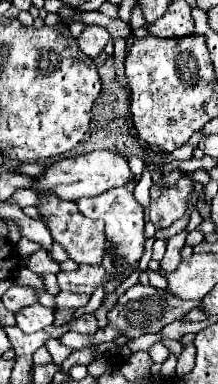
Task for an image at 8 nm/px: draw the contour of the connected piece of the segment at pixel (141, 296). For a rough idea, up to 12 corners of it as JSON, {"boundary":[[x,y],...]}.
{"boundary":[[135,283],[93,337],[67,331],[71,349],[137,339],[183,319],[197,303]]}

